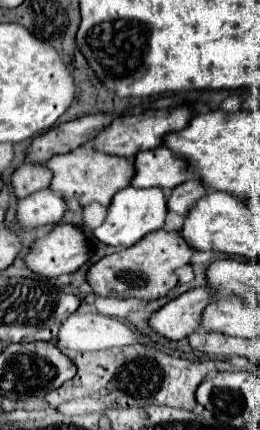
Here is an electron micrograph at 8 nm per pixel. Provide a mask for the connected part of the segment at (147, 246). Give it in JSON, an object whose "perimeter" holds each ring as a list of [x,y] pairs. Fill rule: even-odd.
{"perimeter":[[[153,231],[153,235],[145,235],[141,243],[135,243],[133,247],[127,247],[119,253],[111,253],[89,267],[85,279],[91,285],[95,295],[101,297],[123,297],[123,299],[141,299],[141,301],[153,301],[165,297],[175,285],[175,269],[181,265],[187,265],[193,251],[177,239],[177,231]]]}

